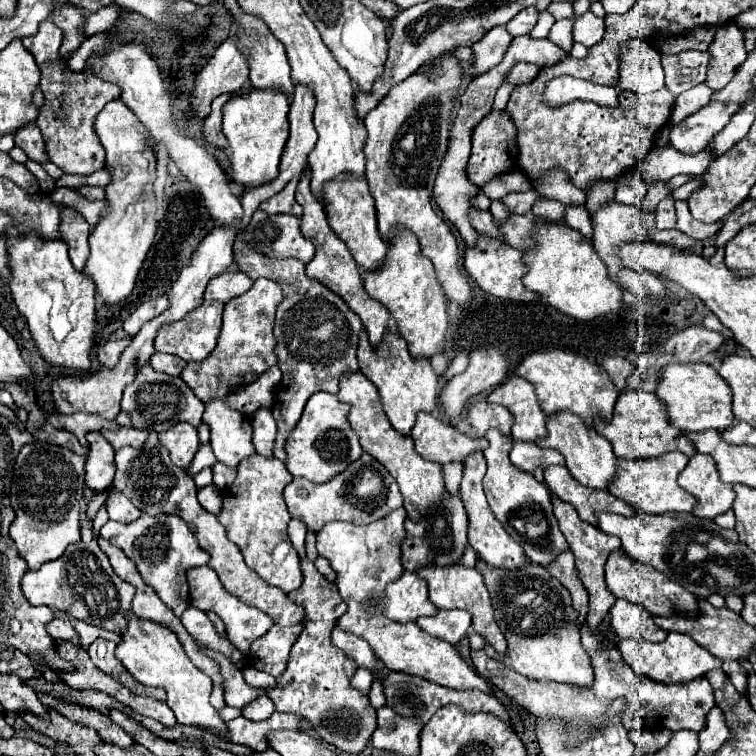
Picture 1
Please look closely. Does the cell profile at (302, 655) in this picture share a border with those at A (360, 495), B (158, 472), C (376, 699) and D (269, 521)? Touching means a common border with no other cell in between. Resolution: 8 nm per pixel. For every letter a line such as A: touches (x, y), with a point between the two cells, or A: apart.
A: touches (301, 521)
B: touches (298, 604)
C: touches (370, 702)
D: touches (297, 556)

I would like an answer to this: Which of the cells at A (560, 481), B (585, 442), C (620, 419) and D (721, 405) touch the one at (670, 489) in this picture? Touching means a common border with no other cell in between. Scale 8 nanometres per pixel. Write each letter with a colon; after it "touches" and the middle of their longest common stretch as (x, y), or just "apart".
A: touches (622, 499)
B: touches (613, 475)
C: touches (654, 456)
D: apart

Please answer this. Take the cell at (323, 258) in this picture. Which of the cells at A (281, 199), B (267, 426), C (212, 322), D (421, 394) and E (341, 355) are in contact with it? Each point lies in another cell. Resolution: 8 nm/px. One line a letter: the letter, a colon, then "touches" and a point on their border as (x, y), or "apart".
A: touches (296, 200)
B: apart
C: apart
D: touches (369, 339)
E: touches (335, 294)

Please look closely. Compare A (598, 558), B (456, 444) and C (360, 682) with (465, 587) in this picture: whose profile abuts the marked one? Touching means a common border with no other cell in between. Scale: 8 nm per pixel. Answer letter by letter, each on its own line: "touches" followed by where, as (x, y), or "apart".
A: apart
B: apart
C: apart

